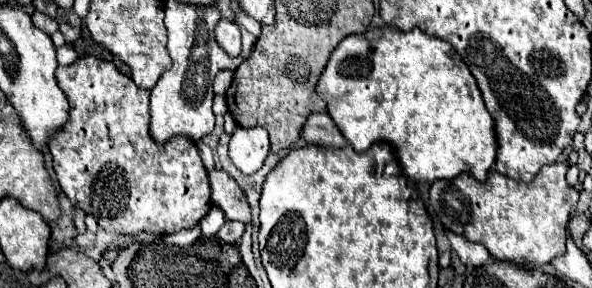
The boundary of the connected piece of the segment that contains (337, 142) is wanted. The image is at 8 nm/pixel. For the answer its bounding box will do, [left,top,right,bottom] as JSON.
[301,113,347,149]

